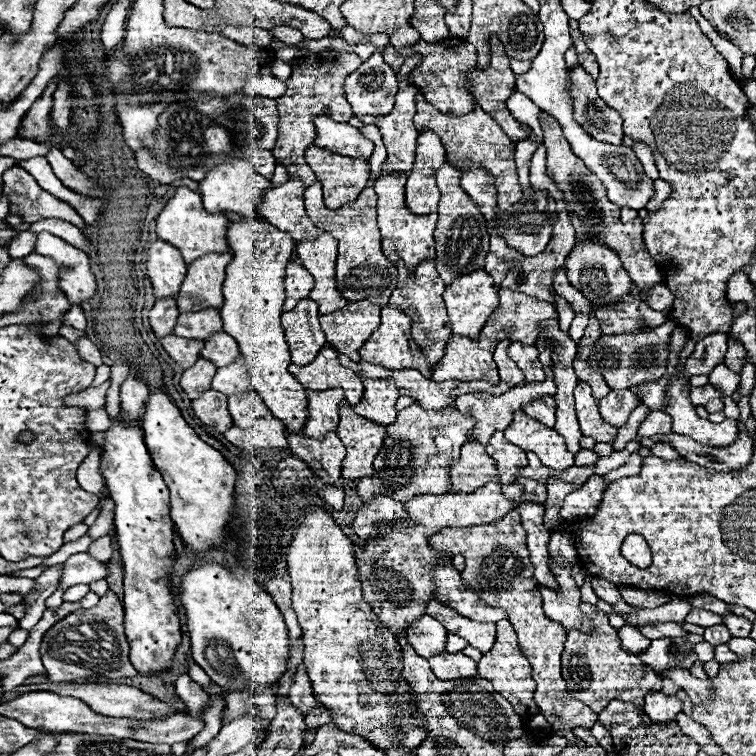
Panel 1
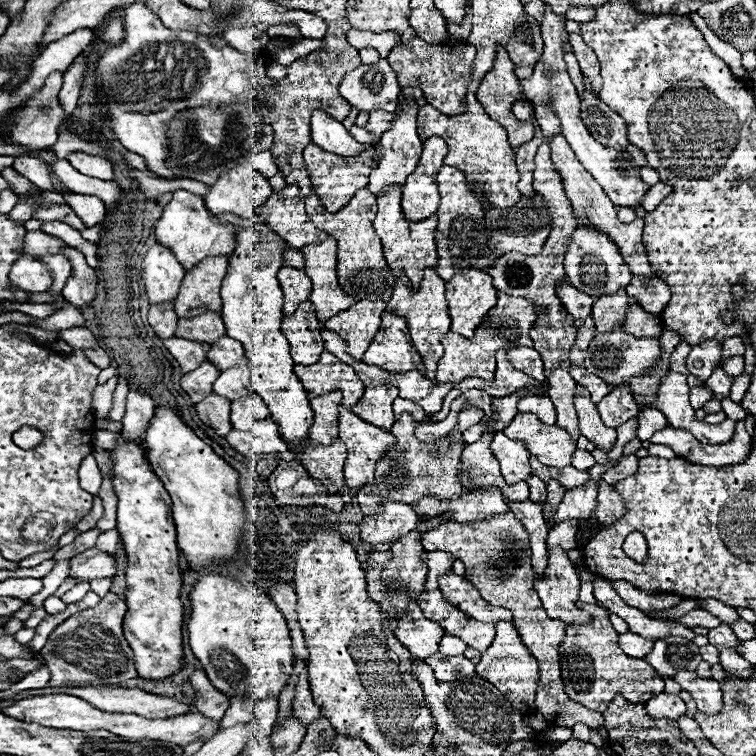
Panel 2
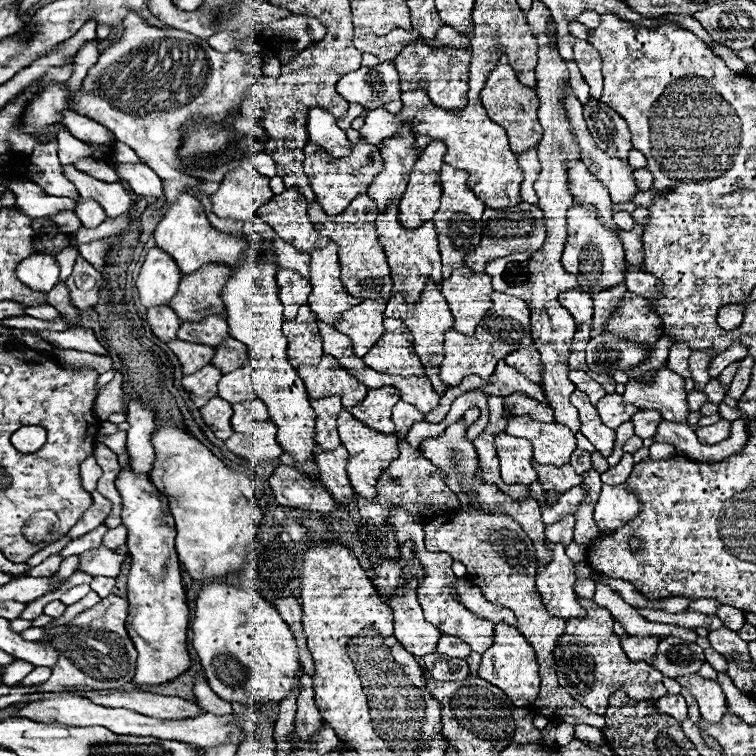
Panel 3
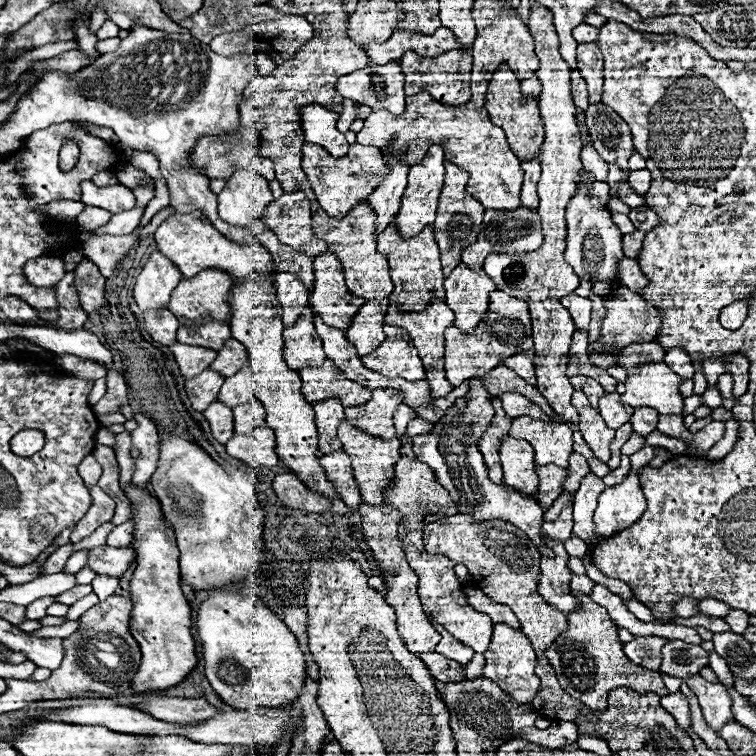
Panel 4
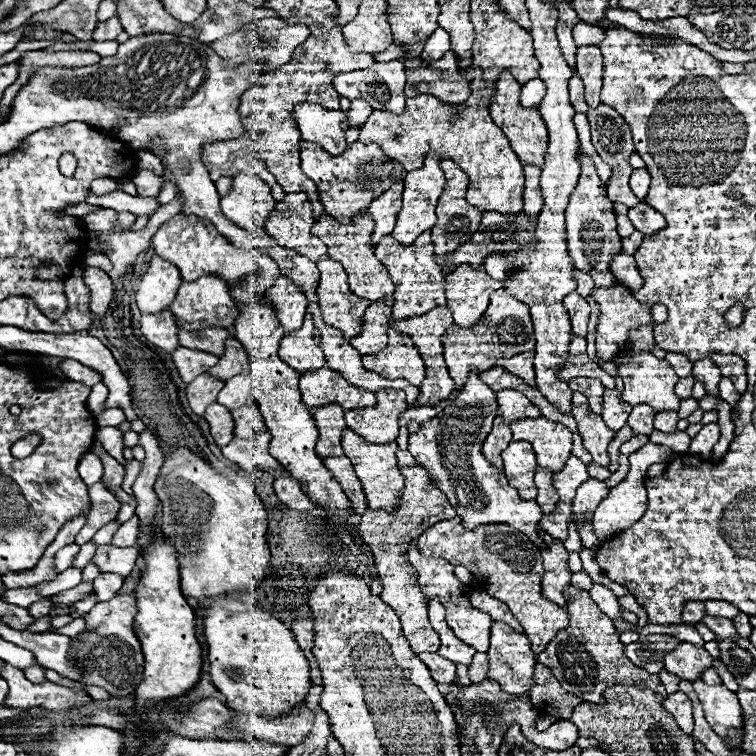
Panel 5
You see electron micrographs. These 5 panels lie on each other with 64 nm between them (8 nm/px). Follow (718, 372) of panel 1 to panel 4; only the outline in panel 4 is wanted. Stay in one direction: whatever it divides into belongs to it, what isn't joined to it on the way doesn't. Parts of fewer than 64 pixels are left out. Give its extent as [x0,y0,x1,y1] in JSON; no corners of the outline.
[702,388,722,408]

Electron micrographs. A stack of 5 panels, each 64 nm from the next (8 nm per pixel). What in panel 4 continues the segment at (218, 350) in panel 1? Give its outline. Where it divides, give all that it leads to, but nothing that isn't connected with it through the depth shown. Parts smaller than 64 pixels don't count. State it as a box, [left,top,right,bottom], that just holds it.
[210,338,248,378]

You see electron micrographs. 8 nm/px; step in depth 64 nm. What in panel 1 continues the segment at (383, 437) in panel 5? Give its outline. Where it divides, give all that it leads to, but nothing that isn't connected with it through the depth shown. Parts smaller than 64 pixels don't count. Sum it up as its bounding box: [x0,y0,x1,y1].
[354,378,398,426]

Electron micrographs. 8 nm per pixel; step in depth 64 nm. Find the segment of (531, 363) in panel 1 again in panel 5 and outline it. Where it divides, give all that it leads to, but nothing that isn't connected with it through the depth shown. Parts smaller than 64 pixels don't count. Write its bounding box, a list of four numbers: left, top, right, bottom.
[496,352,536,386]

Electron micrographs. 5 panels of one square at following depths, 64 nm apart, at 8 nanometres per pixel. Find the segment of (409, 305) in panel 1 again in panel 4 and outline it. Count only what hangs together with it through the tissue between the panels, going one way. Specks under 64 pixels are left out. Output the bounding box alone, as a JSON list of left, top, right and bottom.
[386,300,454,398]

